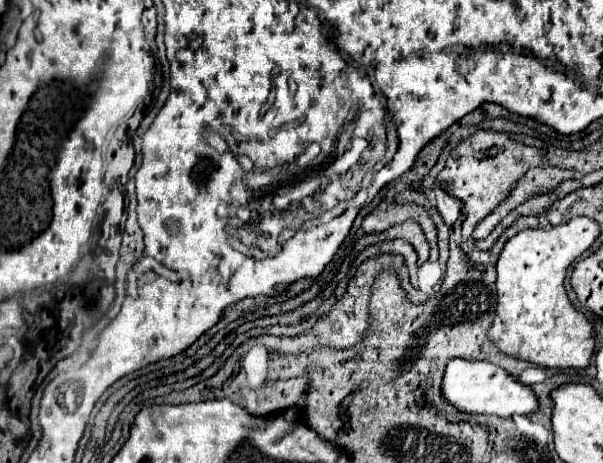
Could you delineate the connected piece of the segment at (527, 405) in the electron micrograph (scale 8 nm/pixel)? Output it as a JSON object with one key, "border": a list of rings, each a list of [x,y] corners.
{"border":[[[458,357],[450,359],[446,365],[442,391],[458,411],[466,411],[466,413],[512,417],[512,415],[530,415],[538,411],[538,397],[532,391],[532,387],[520,383],[502,367],[488,361],[468,361]]]}

